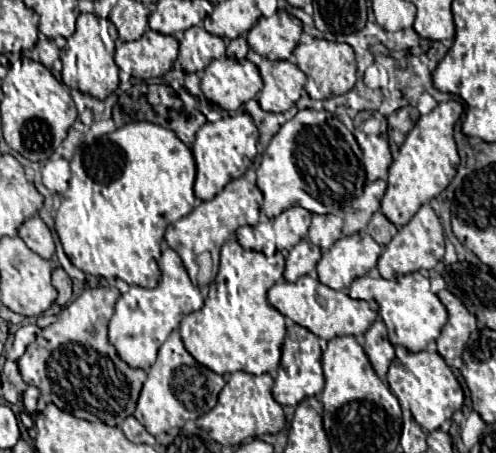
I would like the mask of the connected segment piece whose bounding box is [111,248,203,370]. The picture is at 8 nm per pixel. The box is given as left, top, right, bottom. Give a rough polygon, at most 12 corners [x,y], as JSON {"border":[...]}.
{"border":[[175,250],[155,288],[131,286],[111,318],[111,344],[147,370],[203,296]]}

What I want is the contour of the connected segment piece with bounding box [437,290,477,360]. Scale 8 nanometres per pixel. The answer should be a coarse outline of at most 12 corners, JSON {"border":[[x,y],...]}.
{"border":[[449,290],[437,296],[449,320],[437,338],[445,360],[461,356],[477,322]]}

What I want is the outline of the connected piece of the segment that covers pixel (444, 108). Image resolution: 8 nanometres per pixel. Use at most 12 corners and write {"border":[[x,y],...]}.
{"border":[[463,106],[421,116],[389,166],[381,212],[397,226],[455,178]]}

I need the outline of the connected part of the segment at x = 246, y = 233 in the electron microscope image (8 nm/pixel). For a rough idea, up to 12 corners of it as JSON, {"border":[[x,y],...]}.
{"border":[[241,226],[237,242],[245,250],[255,248],[255,232],[251,226]]}

